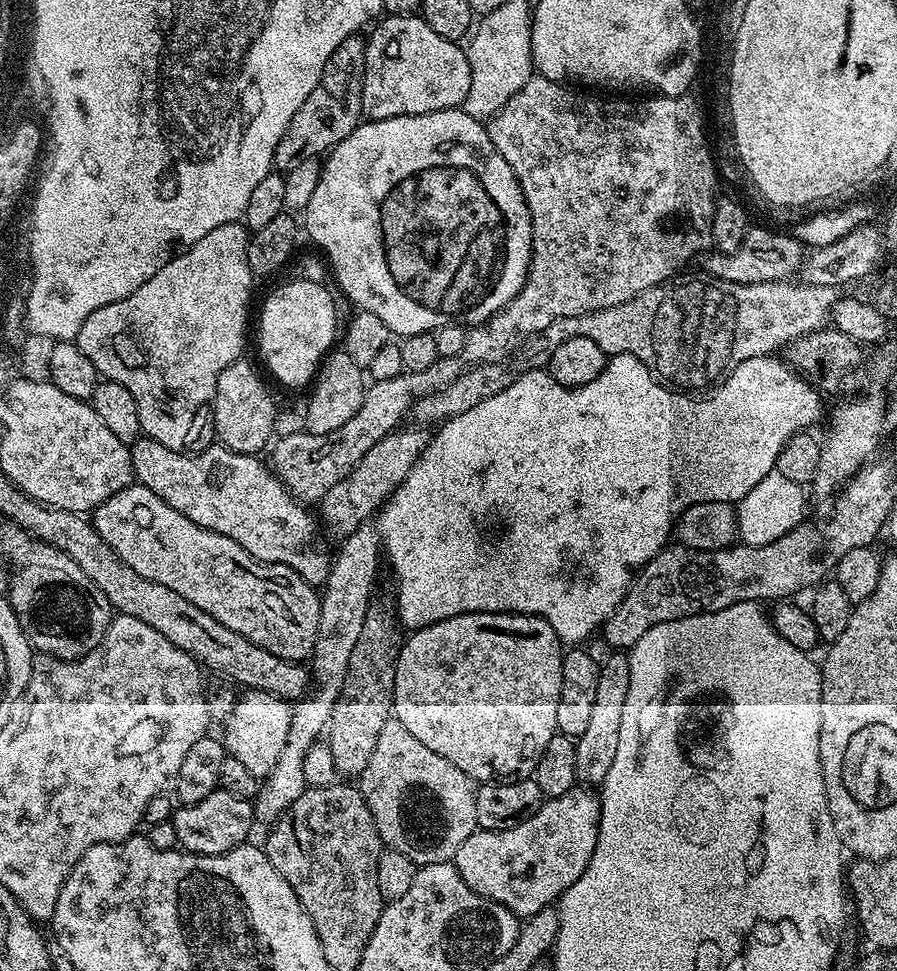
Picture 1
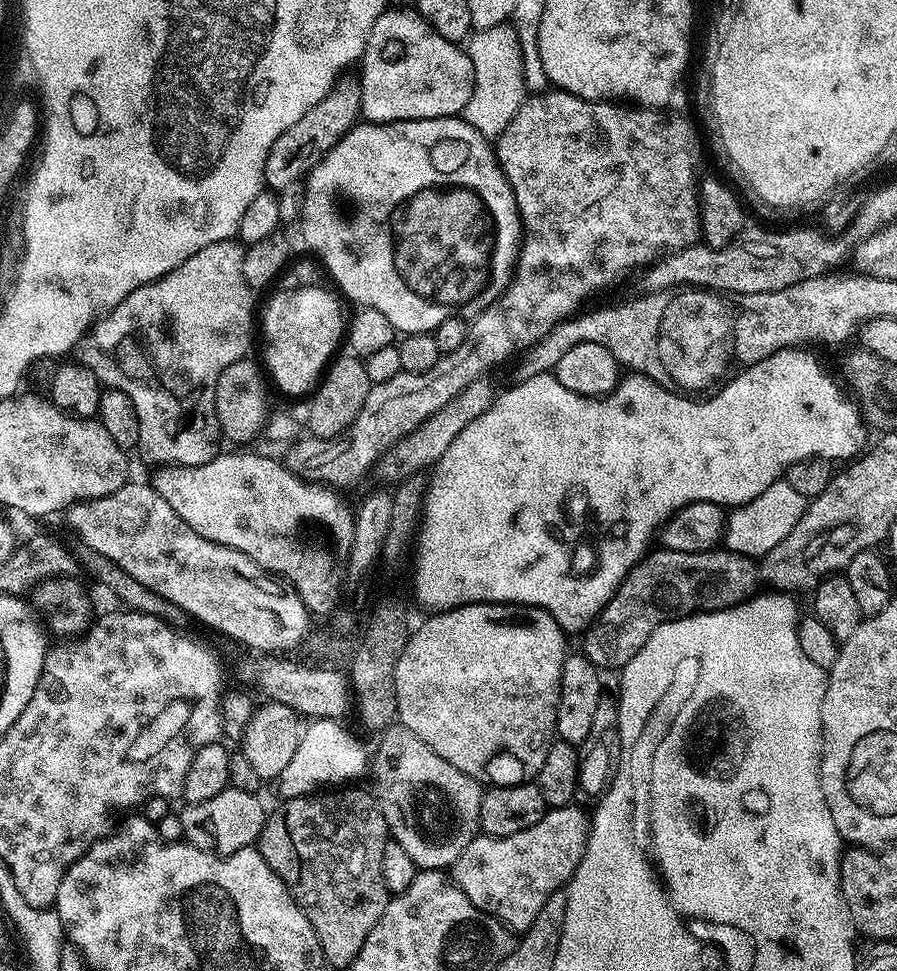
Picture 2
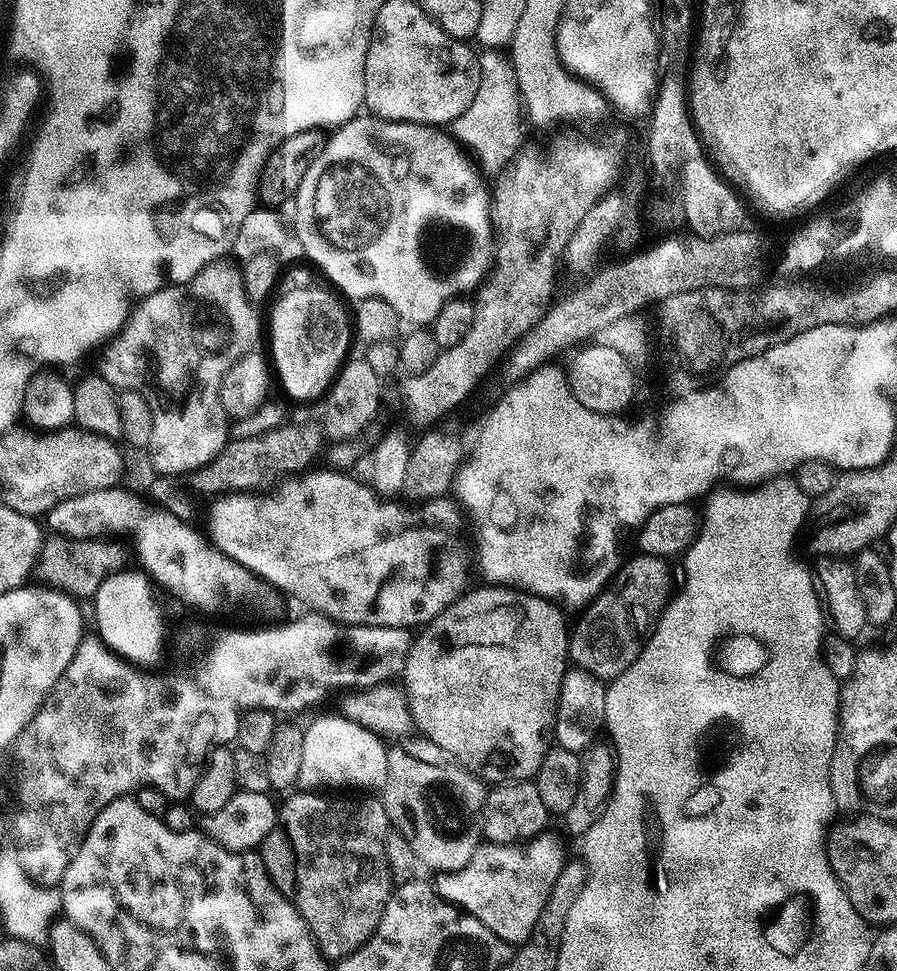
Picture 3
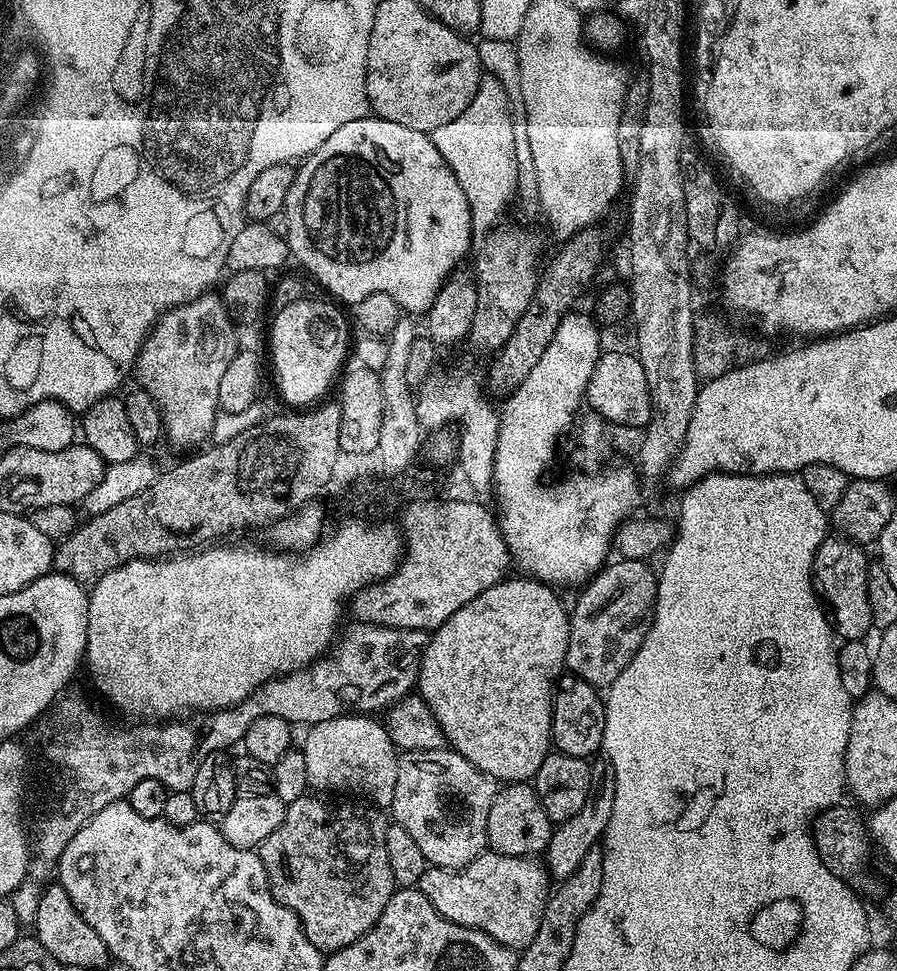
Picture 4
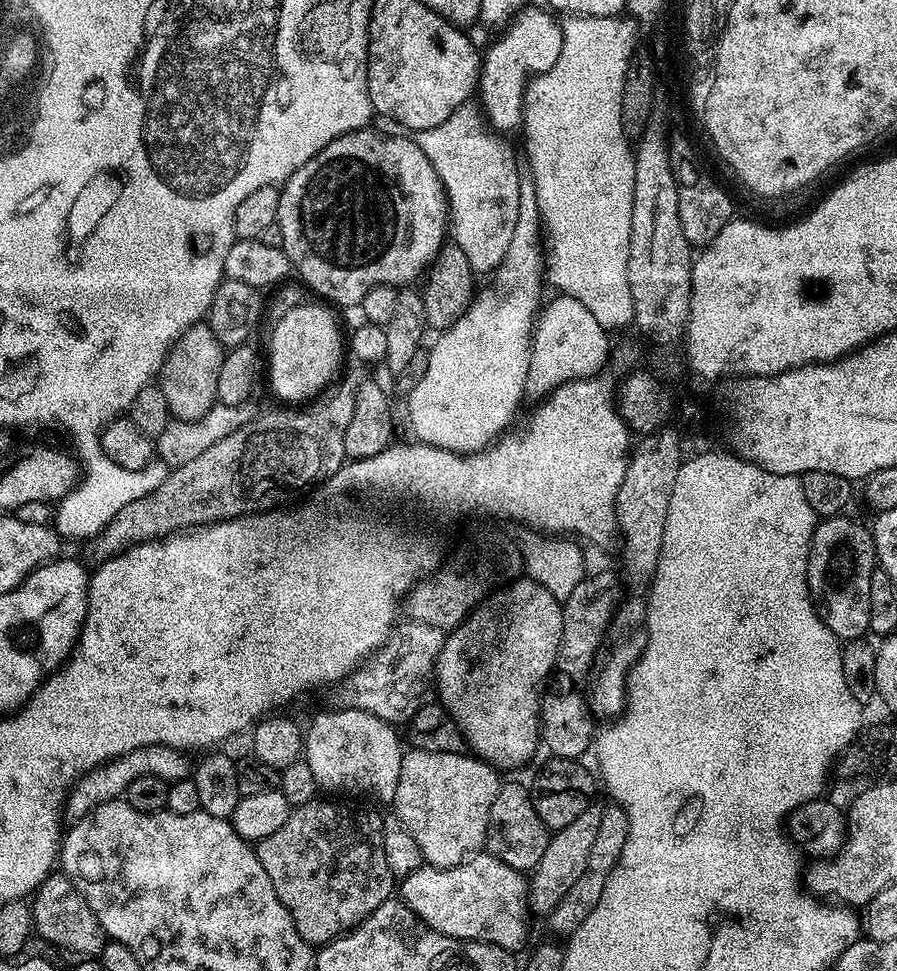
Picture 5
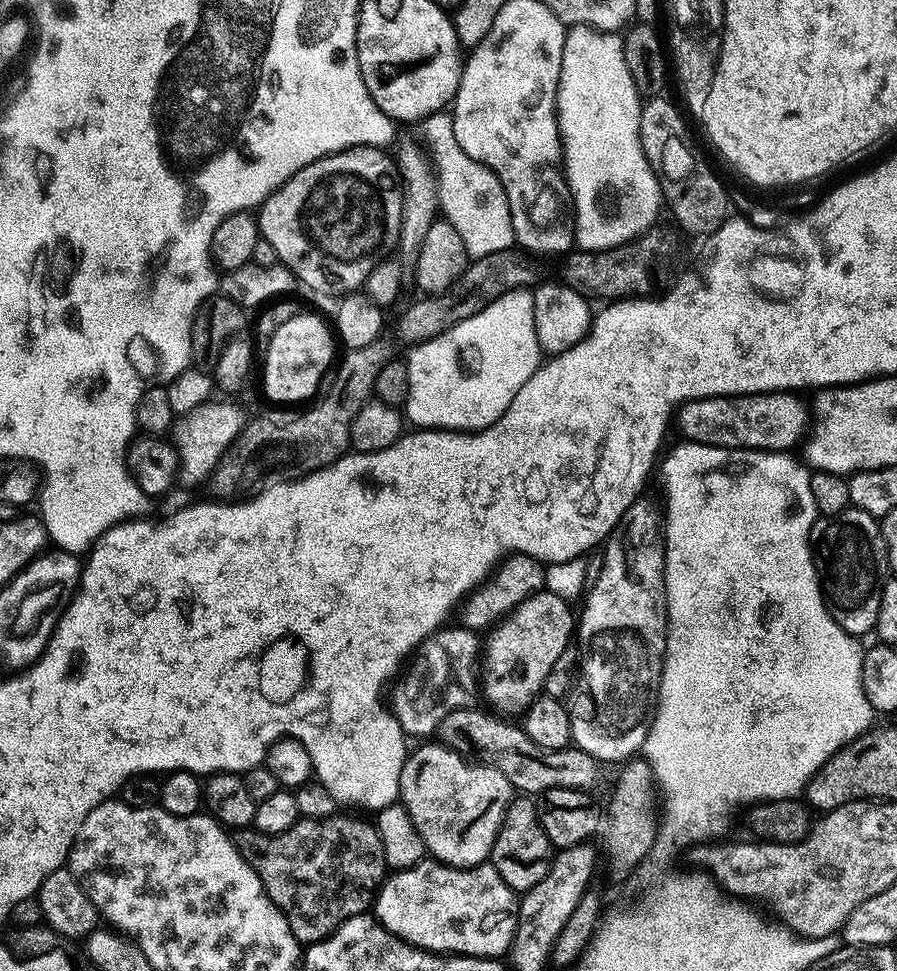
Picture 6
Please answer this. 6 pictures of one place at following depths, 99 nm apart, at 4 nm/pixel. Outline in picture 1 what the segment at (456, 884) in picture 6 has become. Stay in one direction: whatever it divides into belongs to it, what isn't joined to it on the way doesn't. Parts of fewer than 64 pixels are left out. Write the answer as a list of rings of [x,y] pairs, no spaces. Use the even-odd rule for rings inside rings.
[[[577,786],[566,794],[545,799],[538,814],[526,818],[526,822],[510,830],[472,832],[470,838],[466,838],[466,842],[462,842],[462,846],[457,850],[454,863],[462,878],[479,896],[497,900],[498,903],[506,905],[518,918],[527,918],[538,914],[538,910],[555,905],[564,895],[564,891],[574,882],[578,882],[594,854],[599,829],[599,795],[591,787]]]

